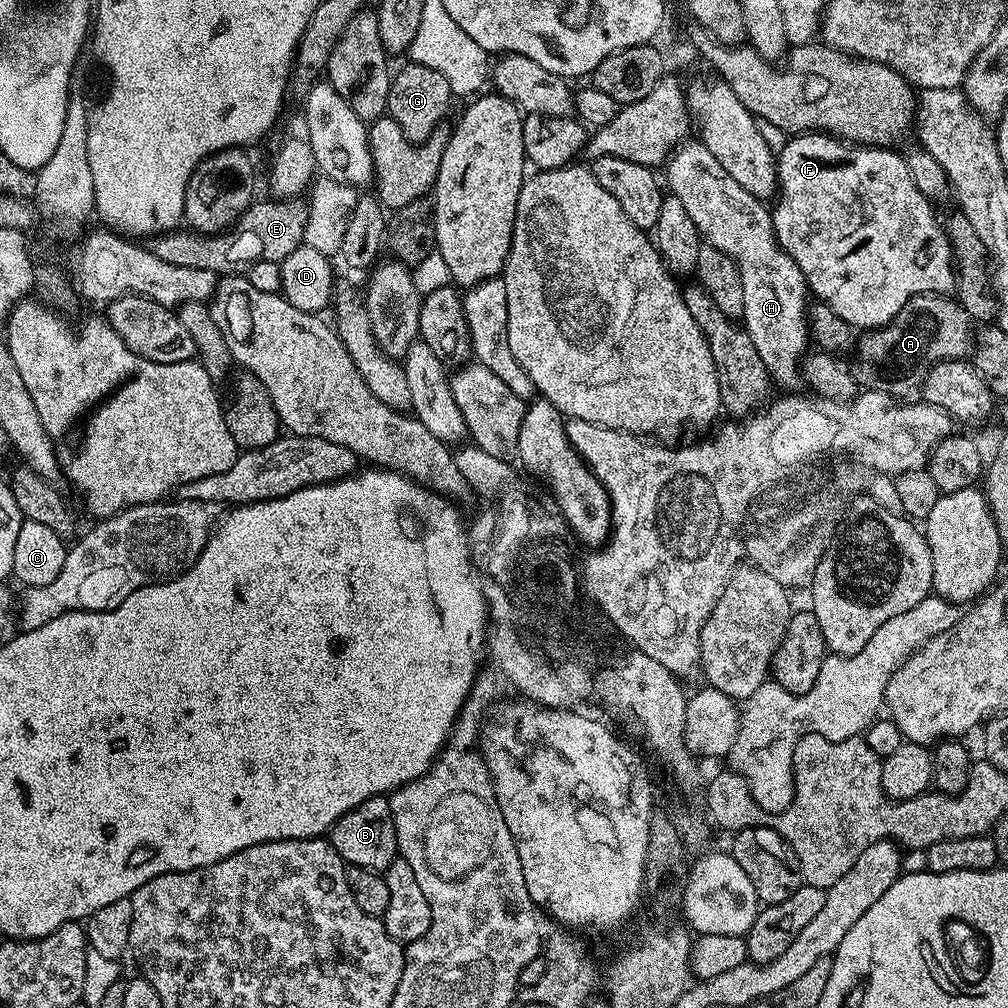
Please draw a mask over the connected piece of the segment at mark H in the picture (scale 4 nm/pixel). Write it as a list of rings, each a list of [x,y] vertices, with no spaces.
[[[685,142],[668,157],[666,161],[666,169],[668,168],[668,184],[666,180],[666,188],[671,195],[682,198],[682,206],[690,213],[690,218],[694,218],[694,226],[698,226],[700,231],[700,239],[707,247],[722,250],[730,258],[734,258],[734,262],[740,271],[742,278],[742,306],[744,314],[742,317],[742,327],[750,334],[750,342],[754,342],[754,350],[758,350],[758,358],[762,358],[762,362],[766,366],[769,376],[777,385],[780,384],[784,390],[796,390],[802,384],[802,361],[810,348],[810,333],[808,331],[808,309],[810,307],[810,293],[808,285],[804,282],[802,270],[794,262],[794,258],[790,258],[790,254],[786,254],[784,249],[780,247],[776,241],[776,231],[772,225],[771,211],[766,207],[763,199],[751,196],[746,190],[742,190],[742,186],[738,186],[738,182],[734,182],[734,178],[730,178],[730,174],[726,174],[726,170],[722,170],[722,162],[718,162],[718,158],[714,158],[714,154],[710,154],[710,150],[706,150],[706,146],[699,142]]]

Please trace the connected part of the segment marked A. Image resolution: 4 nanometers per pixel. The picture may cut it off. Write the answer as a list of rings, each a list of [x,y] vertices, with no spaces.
[[[926,292],[914,297],[885,328],[873,328],[865,331],[864,336],[855,345],[856,368],[854,375],[865,389],[885,392],[897,398],[907,397],[907,392],[914,393],[921,387],[928,372],[944,360],[964,360],[974,347],[974,324],[967,312],[951,295]]]

